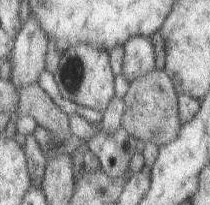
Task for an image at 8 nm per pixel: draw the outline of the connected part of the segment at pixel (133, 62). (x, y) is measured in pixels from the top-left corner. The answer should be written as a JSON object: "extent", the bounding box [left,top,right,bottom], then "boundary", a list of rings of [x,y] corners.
{"extent":[125,36,157,82],"boundary":[[[137,36],[127,45],[125,75],[134,82],[157,70],[157,47],[151,38]]]}

